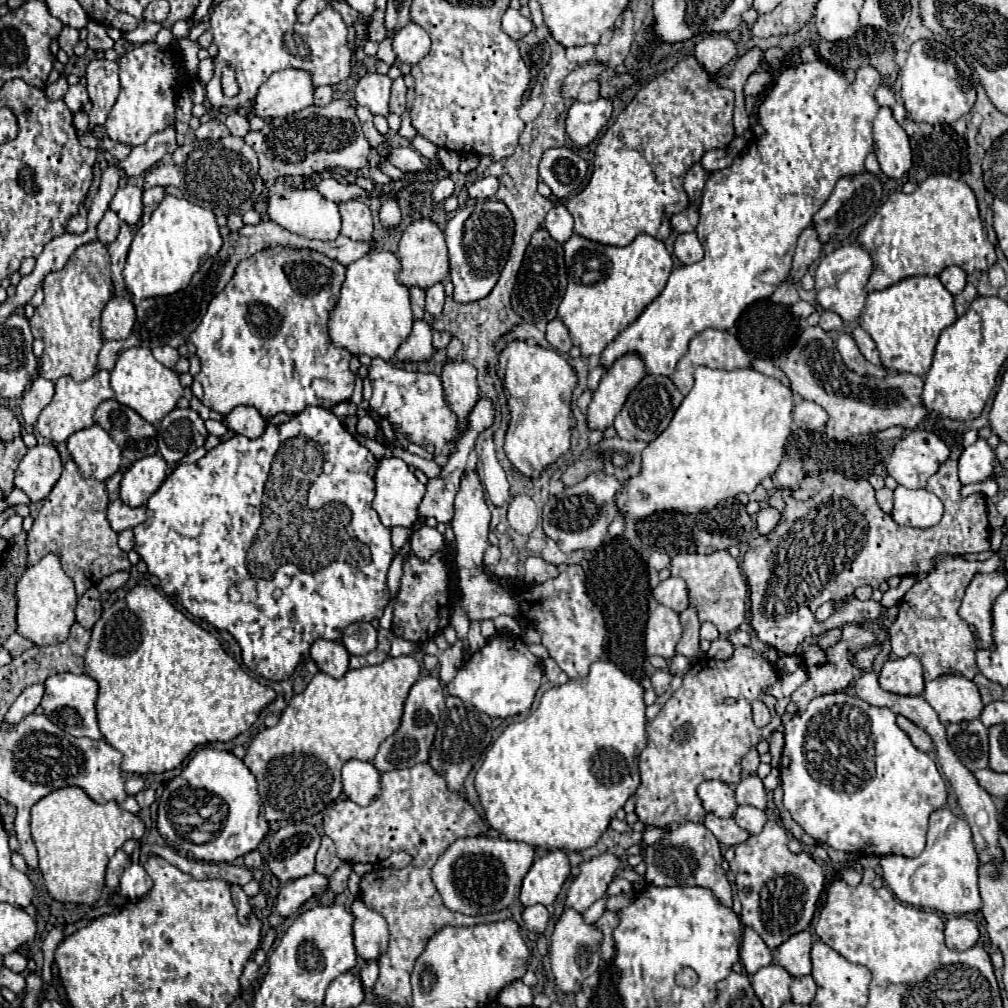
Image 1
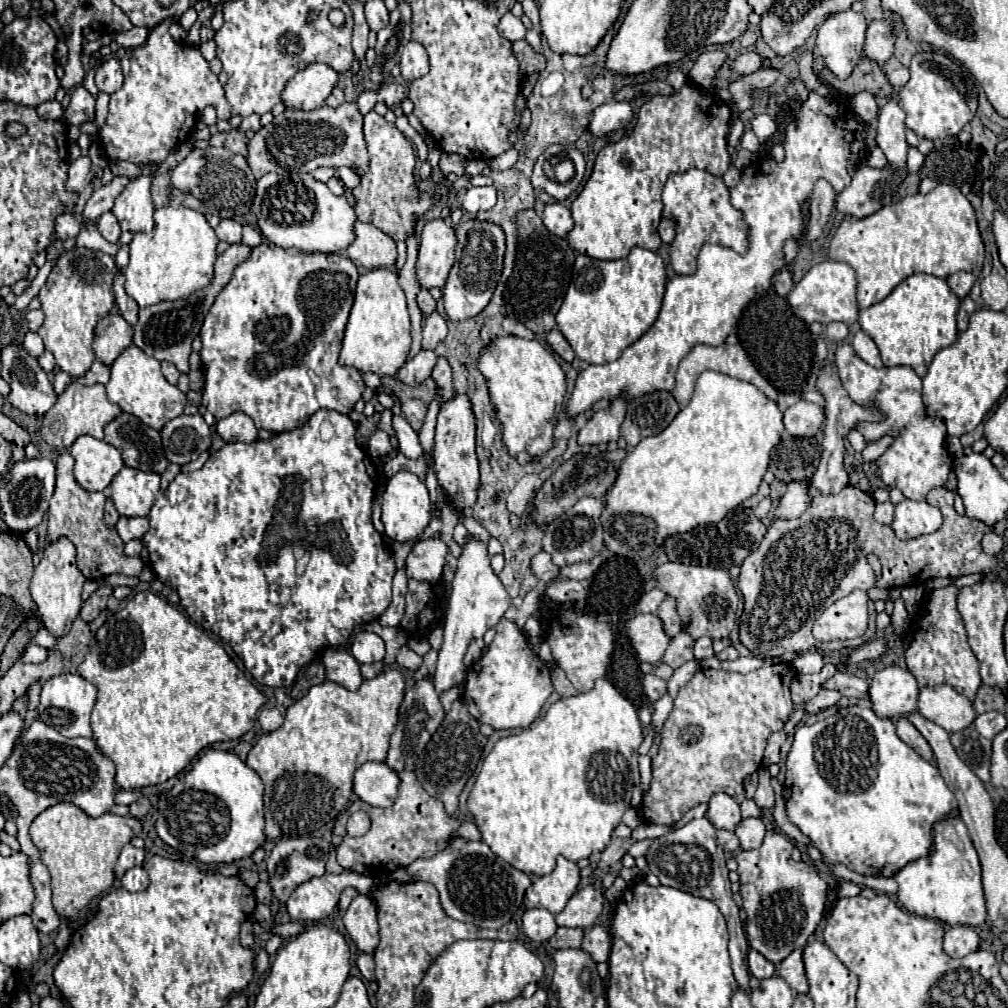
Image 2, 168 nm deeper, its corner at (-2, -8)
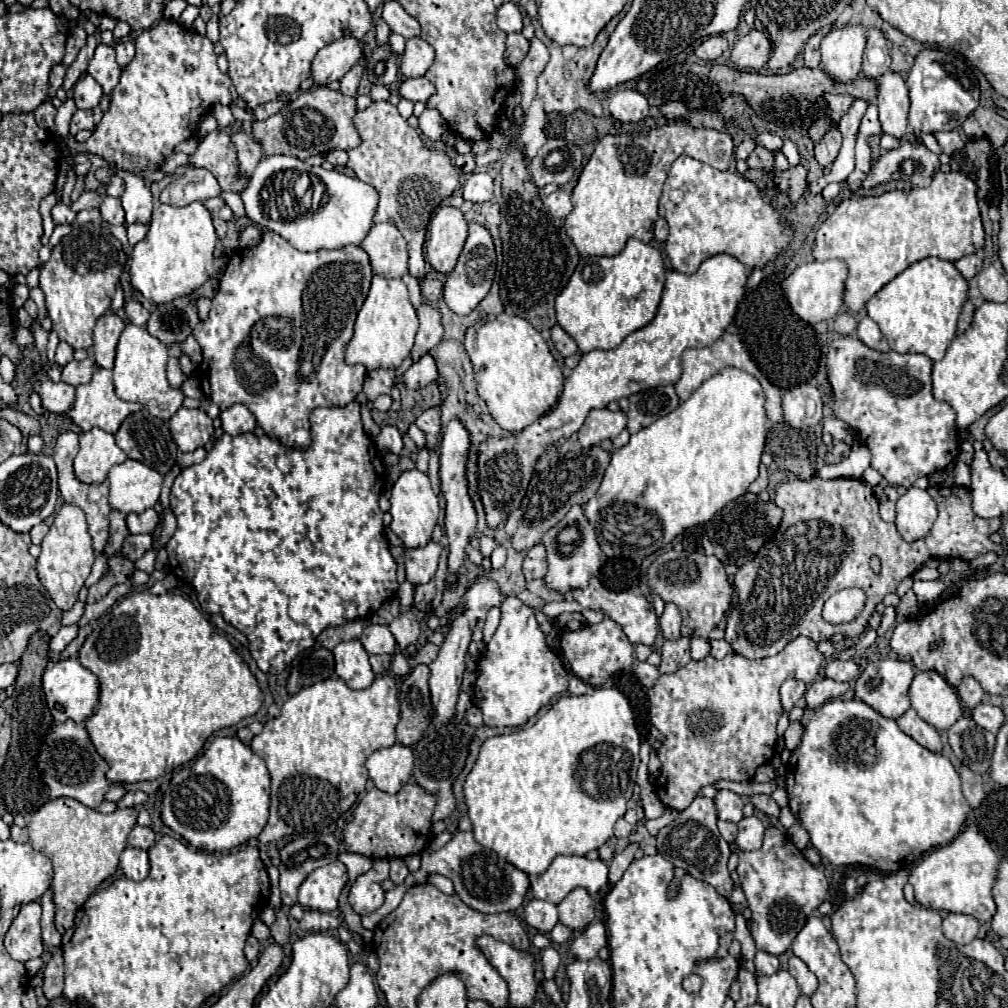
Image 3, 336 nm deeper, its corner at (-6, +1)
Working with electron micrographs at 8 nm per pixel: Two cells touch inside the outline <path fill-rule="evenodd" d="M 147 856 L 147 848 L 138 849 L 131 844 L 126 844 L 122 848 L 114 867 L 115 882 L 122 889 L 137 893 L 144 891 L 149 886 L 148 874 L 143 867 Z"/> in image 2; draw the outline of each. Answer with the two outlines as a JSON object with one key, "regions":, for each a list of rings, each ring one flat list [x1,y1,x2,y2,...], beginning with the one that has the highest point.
{"regions":[[[126,844,119,853,119,857,114,867,115,882,119,882,123,874,131,868,136,868,143,865,145,858,147,858,147,848,134,848,131,844]],[[143,865,131,868,123,874,118,884,122,889,128,890,131,893,142,892,149,886,147,871,144,870]]]}

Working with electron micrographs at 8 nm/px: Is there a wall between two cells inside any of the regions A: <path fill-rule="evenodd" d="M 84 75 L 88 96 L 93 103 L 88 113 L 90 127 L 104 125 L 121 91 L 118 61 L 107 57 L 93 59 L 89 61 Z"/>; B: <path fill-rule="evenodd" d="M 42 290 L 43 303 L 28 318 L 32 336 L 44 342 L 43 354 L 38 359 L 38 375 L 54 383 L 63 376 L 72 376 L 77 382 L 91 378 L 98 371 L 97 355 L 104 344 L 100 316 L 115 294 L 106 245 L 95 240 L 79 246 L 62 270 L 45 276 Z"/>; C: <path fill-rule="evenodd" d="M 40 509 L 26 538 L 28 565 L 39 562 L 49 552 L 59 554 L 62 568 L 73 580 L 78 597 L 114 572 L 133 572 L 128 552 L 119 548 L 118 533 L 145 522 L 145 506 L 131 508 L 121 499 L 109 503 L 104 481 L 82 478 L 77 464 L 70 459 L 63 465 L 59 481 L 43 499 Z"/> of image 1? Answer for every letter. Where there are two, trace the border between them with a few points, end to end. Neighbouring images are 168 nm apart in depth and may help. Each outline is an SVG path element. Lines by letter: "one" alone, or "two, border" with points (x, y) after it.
A: one
B: one
C: two, border (109, 503), (106, 509), (106, 519), (118, 532)

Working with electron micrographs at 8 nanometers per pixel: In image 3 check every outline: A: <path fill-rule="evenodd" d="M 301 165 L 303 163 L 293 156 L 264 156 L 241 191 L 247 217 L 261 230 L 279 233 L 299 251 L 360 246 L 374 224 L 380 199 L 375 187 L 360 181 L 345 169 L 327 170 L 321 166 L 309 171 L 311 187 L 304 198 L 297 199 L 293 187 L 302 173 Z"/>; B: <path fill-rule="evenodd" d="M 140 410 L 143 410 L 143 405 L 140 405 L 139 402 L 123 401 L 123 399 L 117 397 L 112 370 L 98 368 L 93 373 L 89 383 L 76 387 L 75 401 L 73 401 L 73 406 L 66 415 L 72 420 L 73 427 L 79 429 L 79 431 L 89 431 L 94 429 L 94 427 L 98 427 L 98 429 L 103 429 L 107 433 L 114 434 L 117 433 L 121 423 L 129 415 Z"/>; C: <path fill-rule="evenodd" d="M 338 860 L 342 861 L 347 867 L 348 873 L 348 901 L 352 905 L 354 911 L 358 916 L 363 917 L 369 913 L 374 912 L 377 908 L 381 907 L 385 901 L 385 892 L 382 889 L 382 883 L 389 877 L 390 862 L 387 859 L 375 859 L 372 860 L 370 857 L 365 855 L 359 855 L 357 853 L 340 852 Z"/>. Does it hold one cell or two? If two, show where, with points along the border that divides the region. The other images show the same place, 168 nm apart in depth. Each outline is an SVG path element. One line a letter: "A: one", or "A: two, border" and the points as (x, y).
A: one
B: one
C: two, border (372, 860), (370, 867), (351, 886)

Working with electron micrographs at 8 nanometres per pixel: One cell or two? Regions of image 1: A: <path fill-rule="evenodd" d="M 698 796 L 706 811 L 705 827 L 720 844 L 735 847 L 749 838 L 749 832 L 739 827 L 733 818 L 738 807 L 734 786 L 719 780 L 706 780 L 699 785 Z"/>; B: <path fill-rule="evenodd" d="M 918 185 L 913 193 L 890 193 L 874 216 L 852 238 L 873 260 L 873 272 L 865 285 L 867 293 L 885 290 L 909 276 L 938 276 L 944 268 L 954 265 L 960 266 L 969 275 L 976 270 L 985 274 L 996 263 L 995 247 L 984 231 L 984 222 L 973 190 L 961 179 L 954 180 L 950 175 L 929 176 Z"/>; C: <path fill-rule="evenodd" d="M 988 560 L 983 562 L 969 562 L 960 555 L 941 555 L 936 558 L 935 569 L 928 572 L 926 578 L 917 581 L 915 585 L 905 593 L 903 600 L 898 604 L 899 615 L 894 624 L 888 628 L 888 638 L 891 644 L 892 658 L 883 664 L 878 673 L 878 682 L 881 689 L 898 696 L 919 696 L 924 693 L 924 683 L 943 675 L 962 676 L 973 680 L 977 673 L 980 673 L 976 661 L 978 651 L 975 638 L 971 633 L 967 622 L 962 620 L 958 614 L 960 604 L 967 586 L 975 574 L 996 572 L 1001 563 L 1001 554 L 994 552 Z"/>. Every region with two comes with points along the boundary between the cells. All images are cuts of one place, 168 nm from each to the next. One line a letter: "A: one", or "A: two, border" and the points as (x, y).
A: two, border (706, 813), (714, 813), (718, 817), (723, 818), (732, 817)
B: one
C: two, border (893, 657), (914, 655), (920, 661), (924, 682)

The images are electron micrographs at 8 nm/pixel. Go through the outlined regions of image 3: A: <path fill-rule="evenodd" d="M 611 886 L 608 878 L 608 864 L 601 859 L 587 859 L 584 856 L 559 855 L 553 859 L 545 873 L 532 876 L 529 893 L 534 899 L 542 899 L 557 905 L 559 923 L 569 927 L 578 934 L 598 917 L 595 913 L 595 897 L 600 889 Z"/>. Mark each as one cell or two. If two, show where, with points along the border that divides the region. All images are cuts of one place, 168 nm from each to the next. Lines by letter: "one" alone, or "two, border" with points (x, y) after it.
A: two, border (594, 897), (584, 888), (575, 887), (557, 905)

